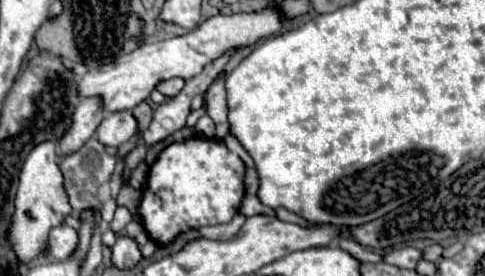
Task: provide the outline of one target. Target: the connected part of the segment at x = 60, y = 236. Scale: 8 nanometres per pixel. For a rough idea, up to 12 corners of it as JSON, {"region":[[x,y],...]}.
{"region":[[71,226],[51,230],[47,252],[53,260],[67,260],[79,244]]}

